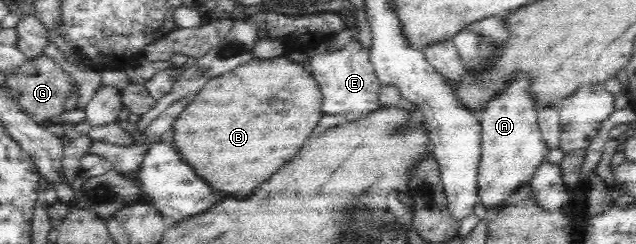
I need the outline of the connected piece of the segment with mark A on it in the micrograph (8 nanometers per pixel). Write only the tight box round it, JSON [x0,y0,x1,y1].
[476,80,549,210]

